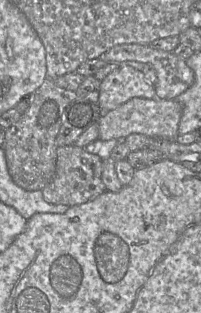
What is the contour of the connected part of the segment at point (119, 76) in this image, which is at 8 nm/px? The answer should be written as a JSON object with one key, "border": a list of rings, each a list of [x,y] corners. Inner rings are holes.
{"border":[[[120,65],[107,75],[101,81],[99,92],[98,104],[104,112],[134,97],[152,99],[156,96],[154,85],[145,78],[143,72],[129,65]]]}

